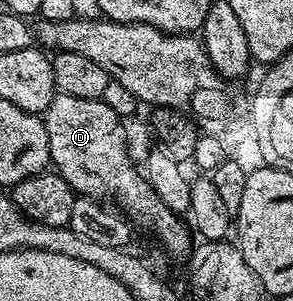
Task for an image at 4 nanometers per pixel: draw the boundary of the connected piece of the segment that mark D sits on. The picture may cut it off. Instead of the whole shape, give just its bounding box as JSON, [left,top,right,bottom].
[42,92,194,258]

